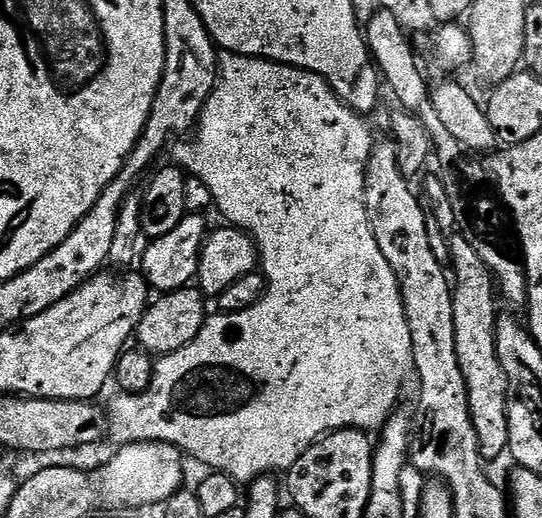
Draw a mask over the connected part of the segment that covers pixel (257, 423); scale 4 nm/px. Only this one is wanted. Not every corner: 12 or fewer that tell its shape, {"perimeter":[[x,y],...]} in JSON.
{"perimeter":[[220,53],[170,163],[267,287],[107,408],[248,486],[415,376],[358,113]]}

